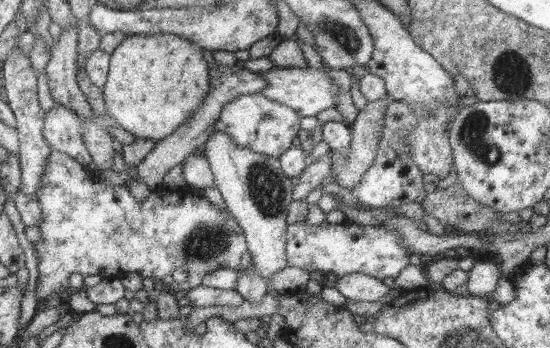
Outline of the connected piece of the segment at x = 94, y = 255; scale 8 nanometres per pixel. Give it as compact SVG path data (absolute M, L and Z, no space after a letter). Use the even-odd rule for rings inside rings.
M53 150L48 156L36 199L43 209L43 218L38 226L41 238L33 243L38 257L39 275L35 288L39 307L51 296L71 290L72 274L84 277L99 274L104 278L121 278L128 272L138 272L143 278L161 280L172 291L178 291L195 289L202 284L204 277L214 270L230 268L239 271L252 265L247 235L226 209L221 210L205 197L183 196L181 192L175 191L158 196L157 191L153 190L147 195L147 199L140 203L131 195L125 184L114 186L101 181L95 184L88 177L83 163L59 150Z

